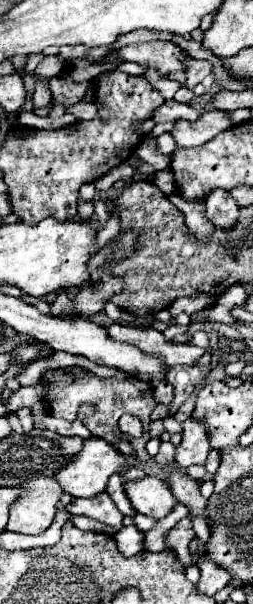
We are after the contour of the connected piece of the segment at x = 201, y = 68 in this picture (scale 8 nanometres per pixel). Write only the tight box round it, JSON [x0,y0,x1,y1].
[186,58,212,90]

